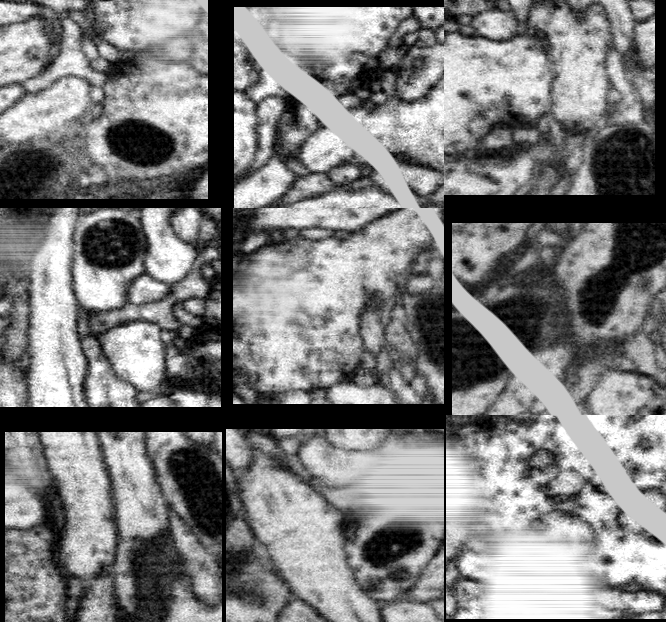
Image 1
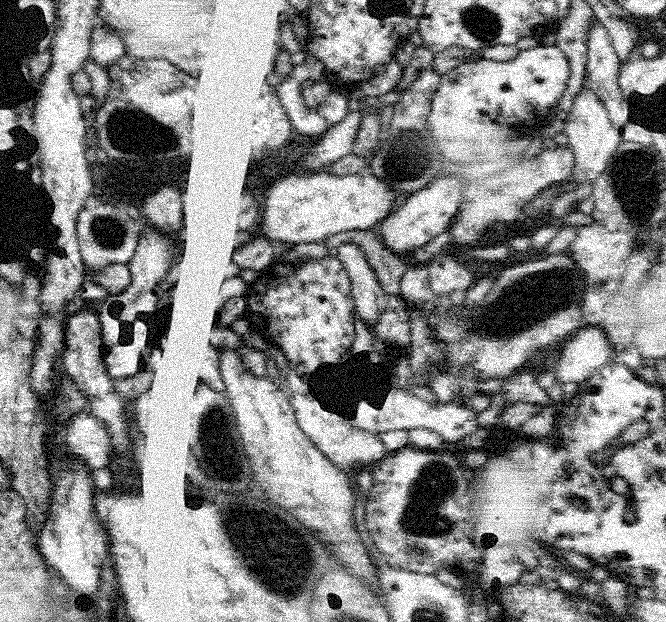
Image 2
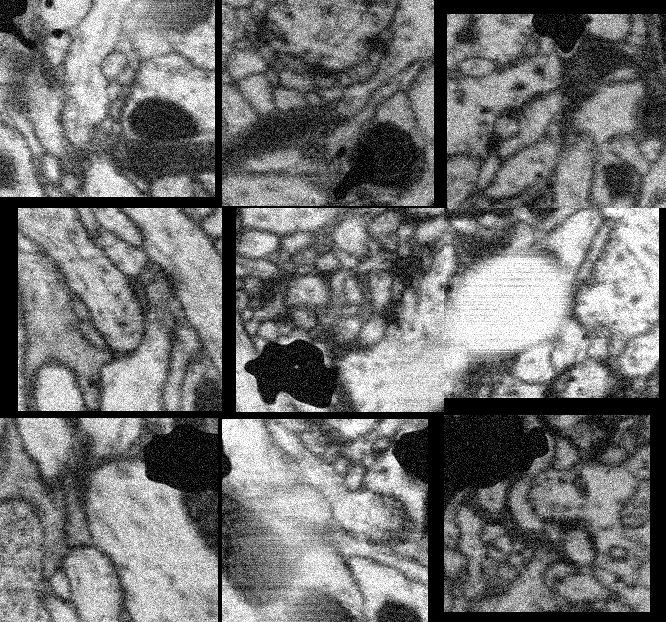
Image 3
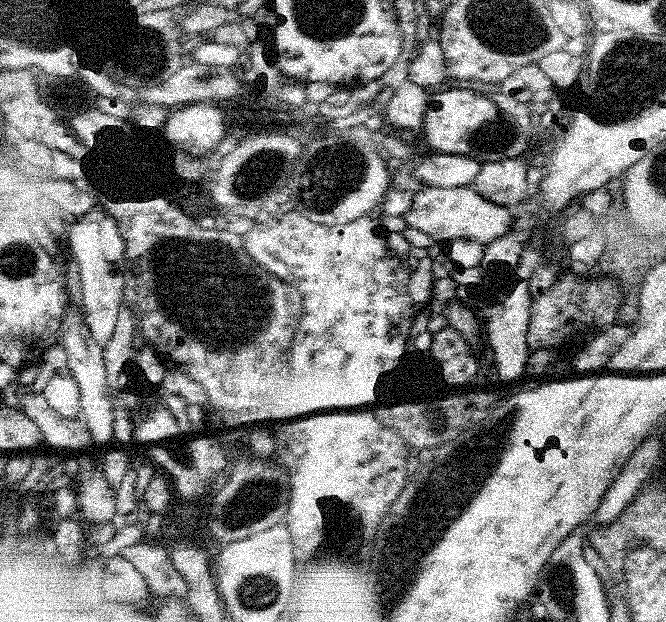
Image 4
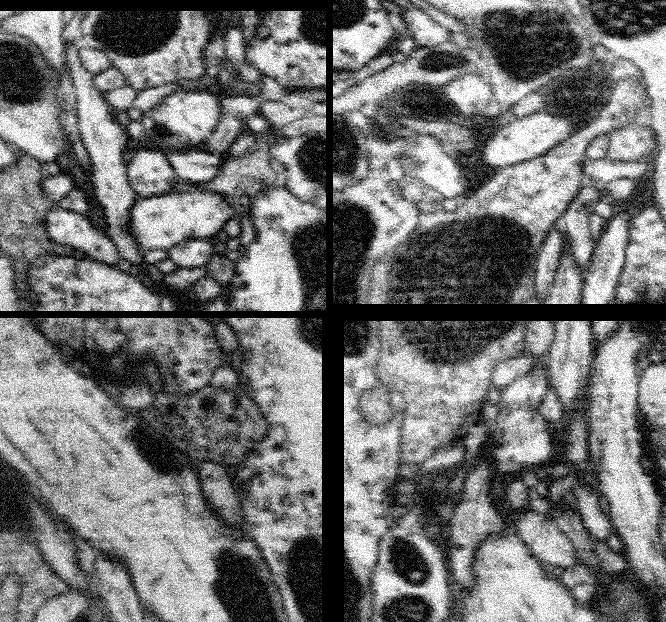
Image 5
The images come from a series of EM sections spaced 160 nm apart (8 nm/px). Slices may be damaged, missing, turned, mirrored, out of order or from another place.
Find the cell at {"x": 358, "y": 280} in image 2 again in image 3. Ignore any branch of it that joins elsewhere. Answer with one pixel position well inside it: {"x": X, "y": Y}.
{"x": 351, "y": 235}

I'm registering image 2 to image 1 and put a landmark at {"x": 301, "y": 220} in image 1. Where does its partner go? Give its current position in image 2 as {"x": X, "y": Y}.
{"x": 317, "y": 225}

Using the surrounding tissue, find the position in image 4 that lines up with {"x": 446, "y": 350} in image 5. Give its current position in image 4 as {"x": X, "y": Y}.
{"x": 230, "y": 349}

